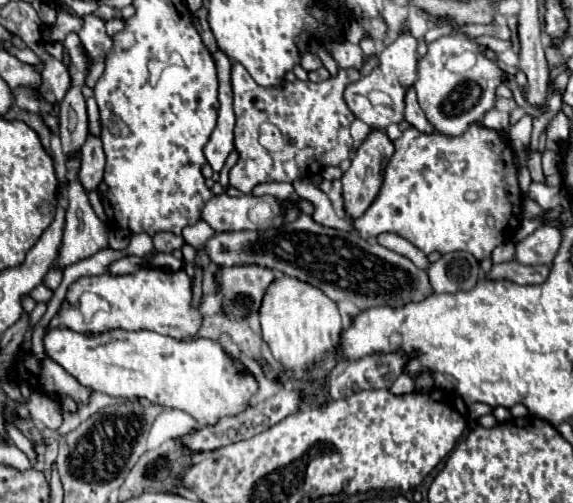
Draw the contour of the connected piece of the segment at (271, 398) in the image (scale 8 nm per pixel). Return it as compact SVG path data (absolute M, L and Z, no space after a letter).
M228 334L221 335L219 343L226 351L242 360L249 371L253 373L261 388L259 388L259 392L257 392L257 396L255 396L255 402L249 404L249 408L247 408L245 412L241 412L241 414L237 414L237 416L225 416L225 418L221 418L221 420L215 422L215 424L195 428L191 434L181 436L181 444L183 444L189 452L193 452L193 454L211 452L211 450L217 450L217 448L227 446L227 444L235 444L235 442L241 442L241 440L249 440L249 438L257 436L259 432L265 432L267 428L271 428L271 426L275 426L277 422L285 420L287 416L295 414L295 412L299 410L301 402L305 400L305 394L303 394L303 392L287 390L287 388L283 388L283 386L279 386L279 384L269 382L264 376L259 364L257 364L251 357L242 353L241 350L236 351L239 347L234 345Z

